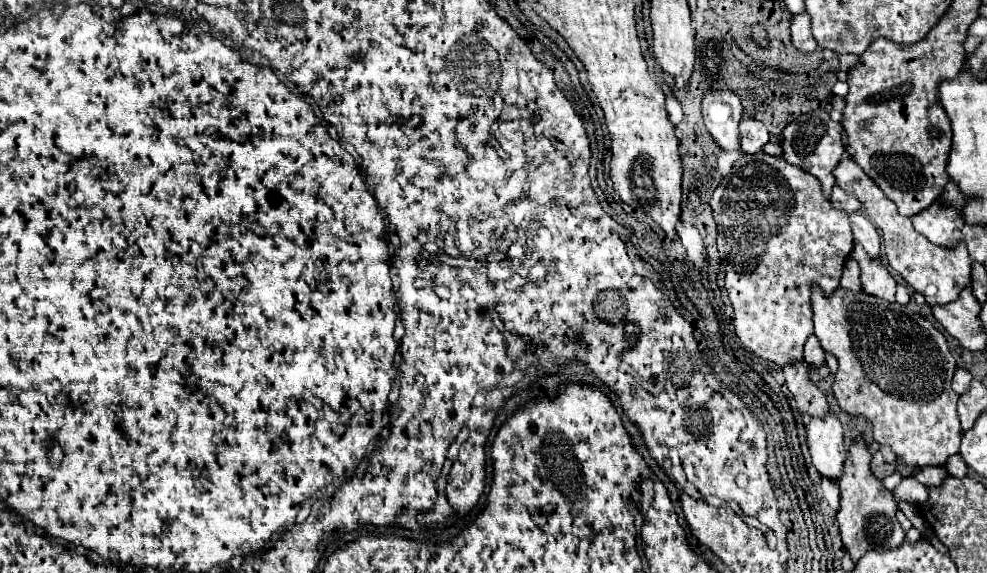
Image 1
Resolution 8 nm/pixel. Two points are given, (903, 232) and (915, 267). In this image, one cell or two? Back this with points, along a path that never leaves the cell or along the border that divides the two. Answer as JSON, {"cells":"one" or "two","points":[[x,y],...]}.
{"cells":"one","points":[[909,250]]}

